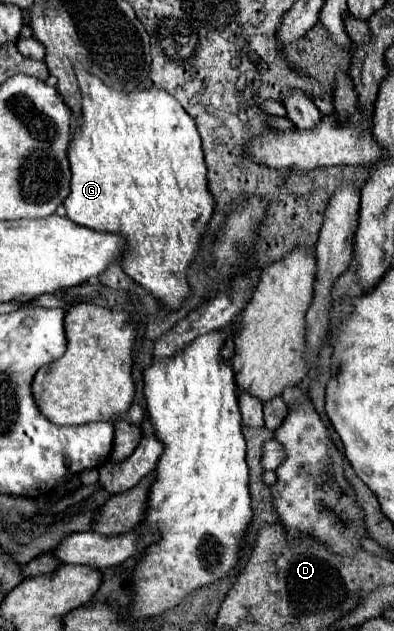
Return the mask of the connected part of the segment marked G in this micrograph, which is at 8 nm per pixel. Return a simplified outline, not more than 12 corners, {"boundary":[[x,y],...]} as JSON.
{"boundary":[[75,64],[67,216],[177,310],[213,214],[195,120]]}

